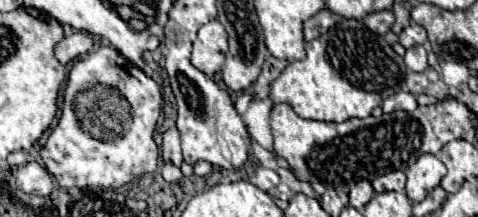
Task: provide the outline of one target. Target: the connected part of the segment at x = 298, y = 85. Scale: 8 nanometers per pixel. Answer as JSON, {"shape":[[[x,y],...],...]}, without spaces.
{"shape":[[[341,19],[321,37],[307,41],[305,51],[307,57],[303,61],[291,61],[269,89],[273,105],[287,103],[303,119],[343,123],[351,117],[369,117],[405,81],[407,67],[403,57],[381,35],[375,35],[355,19]]]}

